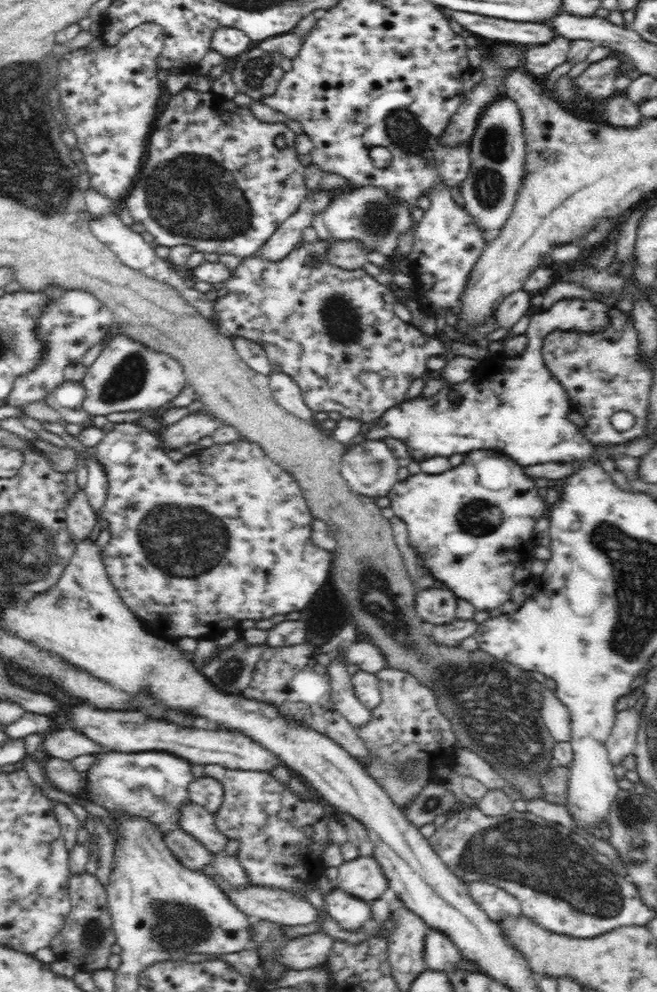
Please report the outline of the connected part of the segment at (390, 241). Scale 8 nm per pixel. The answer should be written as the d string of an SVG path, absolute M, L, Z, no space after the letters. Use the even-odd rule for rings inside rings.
M368 185L334 197L322 214L330 231L329 241L359 240L366 252L380 252L387 259L394 256L394 250L398 248L398 236L416 226L411 210L410 204L390 197L386 190Z

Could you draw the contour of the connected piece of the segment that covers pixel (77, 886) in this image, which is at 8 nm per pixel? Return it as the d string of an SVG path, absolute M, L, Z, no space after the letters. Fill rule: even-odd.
M82 872L69 877L69 895L72 910L66 917L57 936L49 945L57 960L72 962L78 971L92 973L107 968L108 958L112 956L112 946L117 943L112 917L106 902L105 886L94 875Z

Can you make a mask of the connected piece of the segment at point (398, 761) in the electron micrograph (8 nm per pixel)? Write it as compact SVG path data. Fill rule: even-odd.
M390 666L380 670L376 676L380 683L381 704L371 710L370 722L356 728L356 733L372 753L366 770L398 806L404 807L420 794L424 785L438 781L438 767L454 764L457 740L448 717L439 710L436 692L431 687L422 685L413 674Z

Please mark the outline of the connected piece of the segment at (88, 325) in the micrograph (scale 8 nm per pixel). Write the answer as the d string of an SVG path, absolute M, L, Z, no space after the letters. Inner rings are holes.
M66 290L61 295L48 300L48 306L44 308L44 314L38 318L38 330L36 333L42 339L44 345L43 362L30 370L24 376L18 376L14 380L12 392L9 394L10 406L28 406L30 402L45 401L48 394L64 382L64 370L71 363L80 362L86 351L94 344L100 342L110 330L113 323L113 314L101 302L89 292L83 290Z

